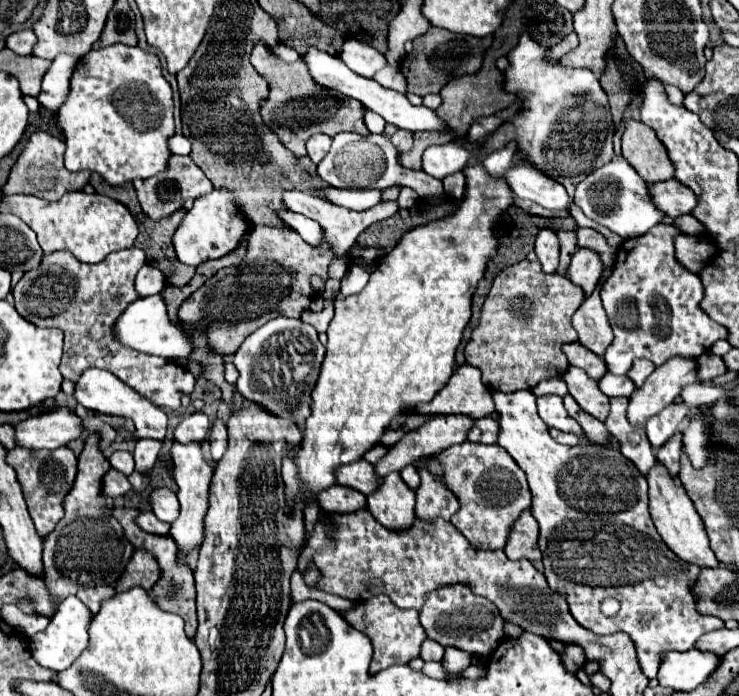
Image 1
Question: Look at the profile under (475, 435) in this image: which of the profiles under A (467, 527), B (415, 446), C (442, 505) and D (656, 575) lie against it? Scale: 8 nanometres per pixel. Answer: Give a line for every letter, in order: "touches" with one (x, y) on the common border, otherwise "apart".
A: touches (481, 443)
B: touches (469, 430)
C: apart
D: touches (499, 431)

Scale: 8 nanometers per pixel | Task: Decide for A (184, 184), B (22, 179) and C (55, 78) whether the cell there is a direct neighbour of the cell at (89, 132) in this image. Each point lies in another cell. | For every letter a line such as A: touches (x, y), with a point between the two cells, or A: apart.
A: touches (157, 173)
B: touches (63, 160)
C: touches (69, 86)

